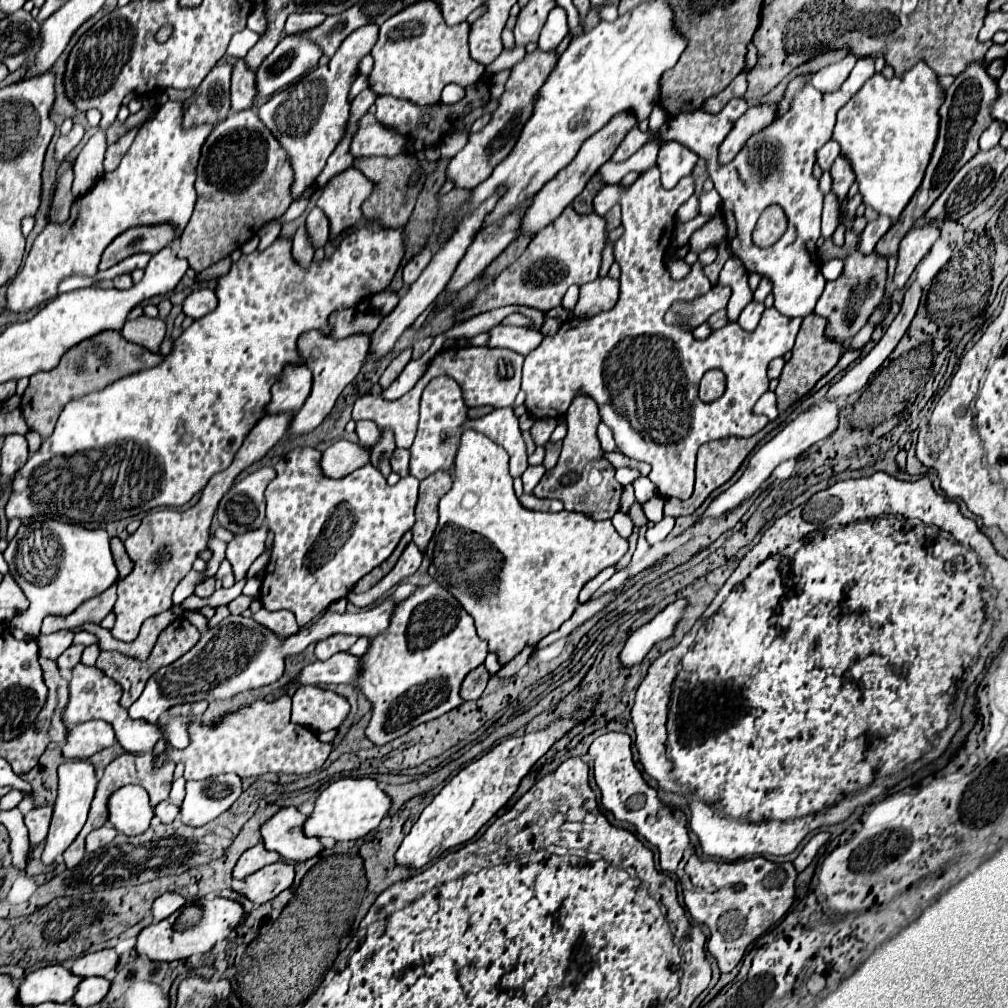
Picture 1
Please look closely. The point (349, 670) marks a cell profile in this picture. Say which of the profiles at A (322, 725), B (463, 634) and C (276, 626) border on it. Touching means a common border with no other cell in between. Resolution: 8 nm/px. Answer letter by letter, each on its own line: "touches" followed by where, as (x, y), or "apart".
A: touches (309, 684)
B: touches (358, 670)
C: apart

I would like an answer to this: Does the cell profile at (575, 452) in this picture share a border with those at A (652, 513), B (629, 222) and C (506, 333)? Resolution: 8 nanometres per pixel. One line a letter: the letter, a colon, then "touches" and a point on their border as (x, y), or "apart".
A: apart
B: touches (592, 399)
C: apart

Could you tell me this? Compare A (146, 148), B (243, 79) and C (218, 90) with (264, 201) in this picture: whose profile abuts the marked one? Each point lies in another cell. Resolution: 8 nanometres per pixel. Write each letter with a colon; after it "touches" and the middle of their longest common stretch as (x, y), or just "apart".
A: touches (195, 181)
B: touches (243, 109)
C: touches (223, 120)

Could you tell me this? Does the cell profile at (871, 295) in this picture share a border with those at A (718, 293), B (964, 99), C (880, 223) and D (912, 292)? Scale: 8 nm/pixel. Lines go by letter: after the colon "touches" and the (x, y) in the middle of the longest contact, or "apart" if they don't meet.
A: apart
B: touches (880, 254)
C: touches (865, 252)
D: apart

